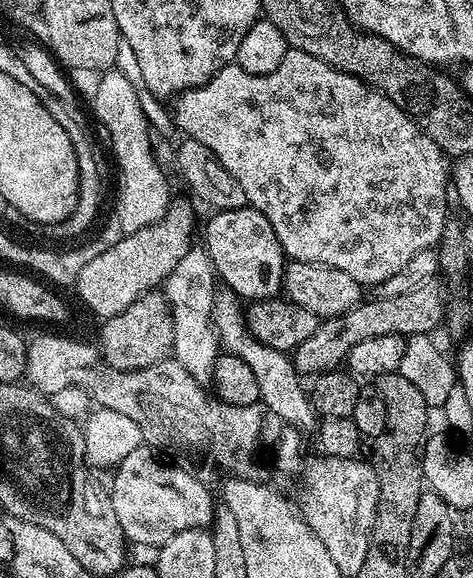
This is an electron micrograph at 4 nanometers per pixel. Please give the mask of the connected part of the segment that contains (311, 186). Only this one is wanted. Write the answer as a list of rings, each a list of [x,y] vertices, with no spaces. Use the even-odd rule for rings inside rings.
[[[289,48],[283,55],[283,63],[279,63],[279,67],[267,75],[250,75],[235,63],[228,65],[219,70],[207,84],[177,94],[172,105],[173,121],[185,132],[184,136],[208,147],[215,159],[219,159],[219,163],[223,163],[223,167],[227,167],[227,171],[239,179],[239,187],[243,187],[246,202],[267,215],[267,223],[271,223],[289,261],[335,267],[339,271],[347,271],[347,275],[351,275],[351,279],[358,281],[362,287],[376,287],[391,279],[391,275],[396,275],[410,259],[419,255],[419,251],[434,248],[443,235],[444,223],[451,213],[451,169],[441,148],[427,139],[420,127],[379,90],[366,85],[358,77],[323,63],[323,59],[315,59],[315,55],[307,55],[307,51]]]

